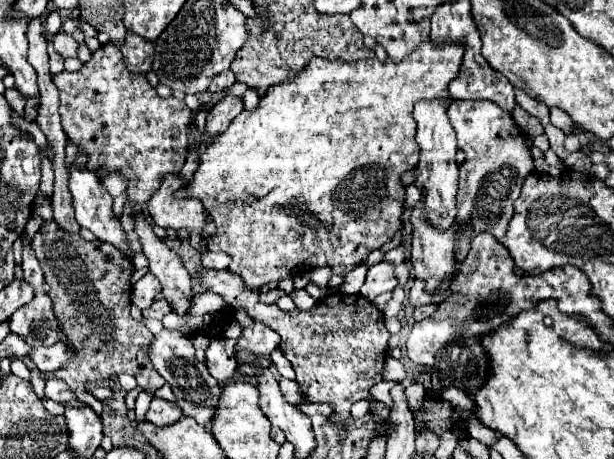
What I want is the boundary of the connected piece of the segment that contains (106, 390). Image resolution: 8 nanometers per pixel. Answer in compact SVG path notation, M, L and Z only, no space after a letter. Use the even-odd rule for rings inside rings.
M88 383L88 385L86 385L86 391L88 391L90 395L94 395L96 399L100 399L100 401L104 401L104 399L110 399L110 397L112 397L112 389L110 389L110 387L104 387L104 385Z

